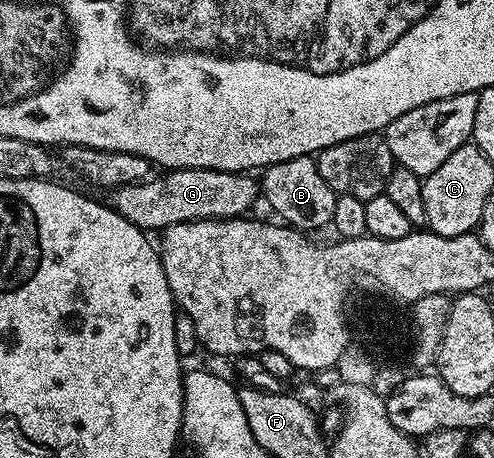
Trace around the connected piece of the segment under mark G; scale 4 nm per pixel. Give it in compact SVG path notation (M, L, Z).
M204 167L175 168L162 174L157 179L152 177L144 183L115 188L108 198L109 206L124 216L126 220L145 231L161 231L168 225L182 224L184 221L198 219L235 219L245 216L247 211L259 198L260 187L257 180L243 172L208 170Z

